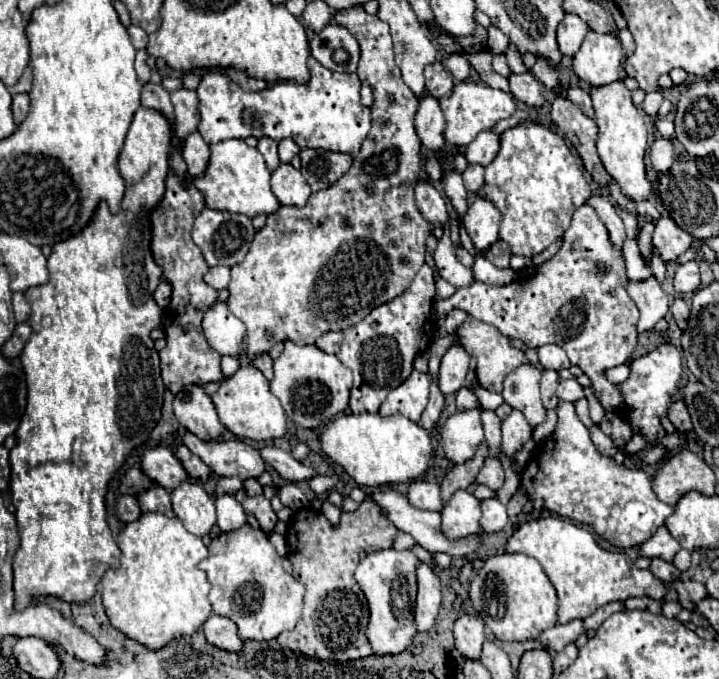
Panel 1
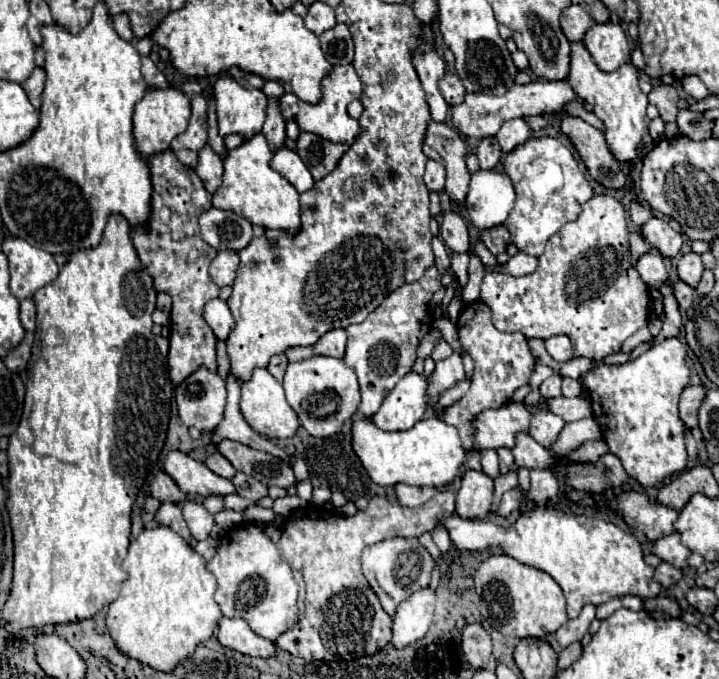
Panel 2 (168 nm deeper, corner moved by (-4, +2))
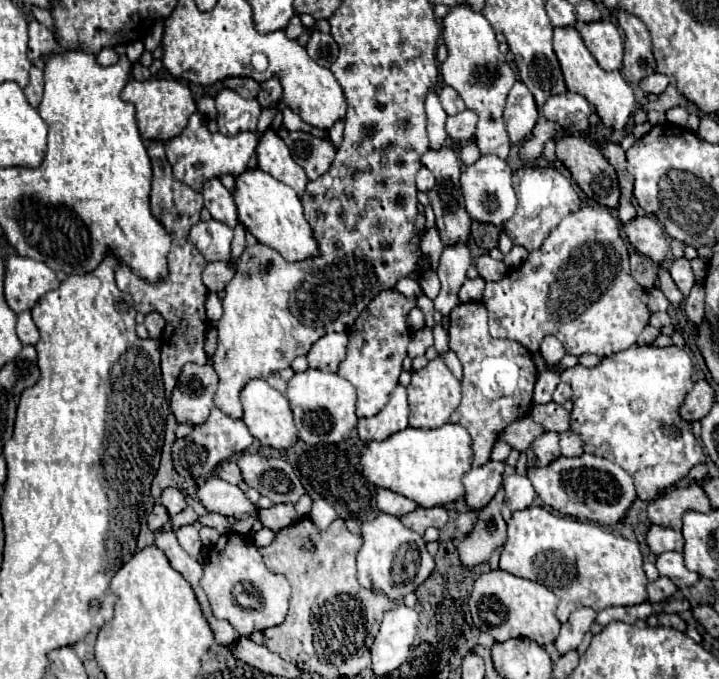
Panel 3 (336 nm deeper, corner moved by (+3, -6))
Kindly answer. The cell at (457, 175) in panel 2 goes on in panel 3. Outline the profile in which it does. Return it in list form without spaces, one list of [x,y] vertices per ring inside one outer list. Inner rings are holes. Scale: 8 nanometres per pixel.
[[[445,144],[443,148],[437,148],[437,150],[435,150],[435,148],[429,148],[429,150],[421,156],[421,162],[423,162],[423,166],[427,166],[427,168],[435,174],[435,178],[437,178],[435,188],[433,188],[427,196],[429,196],[429,200],[431,200],[431,206],[433,206],[435,218],[437,218],[437,228],[439,228],[439,234],[441,234],[443,244],[467,242],[471,218],[469,218],[469,214],[465,212],[465,204],[463,204],[463,196],[461,196],[461,186],[459,186],[461,164],[459,164],[457,152],[455,152],[449,144]]]

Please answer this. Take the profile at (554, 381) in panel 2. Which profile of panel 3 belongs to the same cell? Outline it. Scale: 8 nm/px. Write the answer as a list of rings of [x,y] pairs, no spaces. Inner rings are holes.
[[[543,372],[537,376],[535,382],[535,392],[533,392],[533,404],[549,404],[553,398],[553,392],[557,388],[557,384],[561,382],[559,374],[555,372]]]

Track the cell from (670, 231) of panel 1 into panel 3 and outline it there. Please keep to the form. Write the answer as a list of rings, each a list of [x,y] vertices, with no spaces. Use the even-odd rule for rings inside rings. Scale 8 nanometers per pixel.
[[[637,216],[629,224],[623,226],[629,242],[637,248],[637,252],[649,256],[653,262],[661,264],[667,256],[667,236],[663,226],[653,216]]]

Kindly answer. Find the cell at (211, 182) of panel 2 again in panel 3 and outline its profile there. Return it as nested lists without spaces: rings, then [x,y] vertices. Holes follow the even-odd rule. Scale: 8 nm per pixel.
[[[219,178],[205,180],[201,194],[205,198],[205,208],[211,212],[215,220],[221,220],[229,226],[237,226],[237,208],[233,196],[227,188],[223,188]]]

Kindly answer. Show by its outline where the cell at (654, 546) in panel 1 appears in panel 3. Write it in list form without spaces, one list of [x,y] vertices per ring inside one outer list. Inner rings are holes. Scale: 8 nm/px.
[[[663,552],[657,556],[655,562],[657,570],[661,576],[667,576],[675,582],[675,586],[685,588],[685,586],[693,586],[699,580],[699,574],[689,572],[683,564],[683,556],[679,552]]]

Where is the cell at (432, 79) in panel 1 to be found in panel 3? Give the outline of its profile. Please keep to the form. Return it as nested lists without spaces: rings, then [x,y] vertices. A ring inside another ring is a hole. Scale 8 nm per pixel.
[[[443,86],[443,90],[439,92],[439,100],[441,100],[443,110],[447,114],[457,114],[457,112],[463,112],[465,110],[463,100],[459,98],[459,94],[451,86]]]

